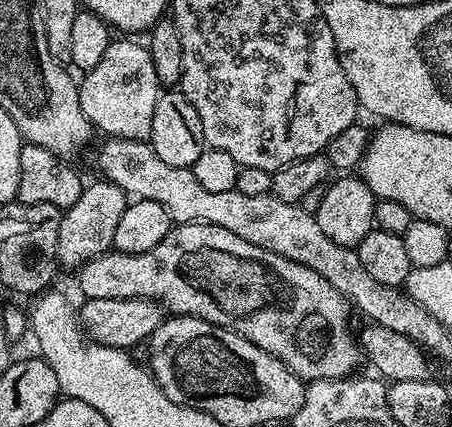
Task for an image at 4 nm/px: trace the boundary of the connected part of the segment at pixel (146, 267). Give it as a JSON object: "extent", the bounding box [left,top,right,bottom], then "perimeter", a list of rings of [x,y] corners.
{"extent":[78,223,362,381],"perimeter":[[[181,223],[173,226],[168,236],[162,241],[158,241],[158,245],[154,245],[154,249],[150,249],[146,253],[134,253],[133,255],[127,255],[113,249],[107,255],[100,255],[97,259],[92,259],[84,264],[83,267],[79,268],[78,275],[80,275],[81,296],[84,299],[101,299],[102,297],[110,297],[111,299],[155,299],[157,303],[167,308],[173,316],[192,315],[196,319],[214,324],[215,327],[227,327],[230,331],[237,331],[242,337],[246,337],[254,345],[258,345],[258,349],[266,349],[266,353],[270,353],[278,361],[282,361],[302,381],[346,379],[355,372],[352,370],[359,363],[362,363],[362,348],[354,331],[352,335],[351,329],[348,328],[350,304],[344,298],[344,295],[338,293],[338,289],[334,289],[334,285],[330,285],[330,281],[326,281],[326,277],[314,273],[314,269],[290,261],[278,253],[270,253],[258,245],[250,245],[250,241],[242,241],[242,237],[230,233],[230,229],[222,229],[209,223]]]}

